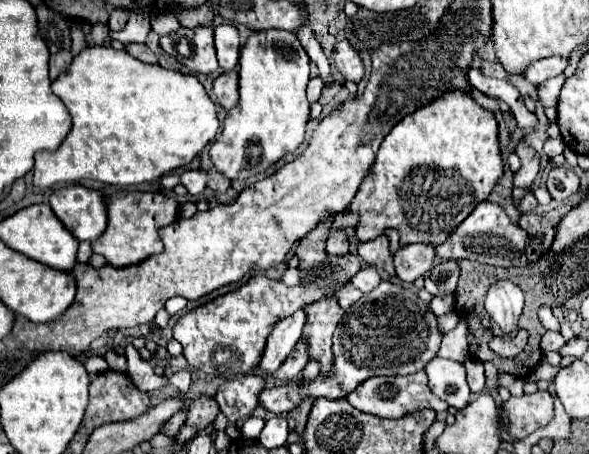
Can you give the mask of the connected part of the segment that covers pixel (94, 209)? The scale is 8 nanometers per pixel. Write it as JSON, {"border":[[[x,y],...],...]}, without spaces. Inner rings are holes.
{"border":[[[83,185],[63,187],[51,193],[49,205],[79,241],[95,241],[107,227],[105,195],[101,191]]]}

